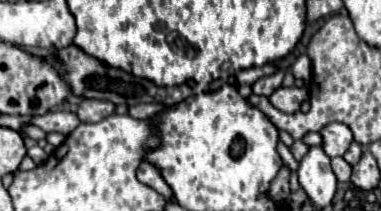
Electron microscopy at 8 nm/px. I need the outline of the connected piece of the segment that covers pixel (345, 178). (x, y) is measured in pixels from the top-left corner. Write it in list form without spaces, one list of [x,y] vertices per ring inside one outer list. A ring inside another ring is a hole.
[[[334,157],[332,159],[332,171],[334,171],[334,175],[336,175],[338,181],[342,181],[342,183],[348,183],[350,181],[352,167],[342,157]]]

